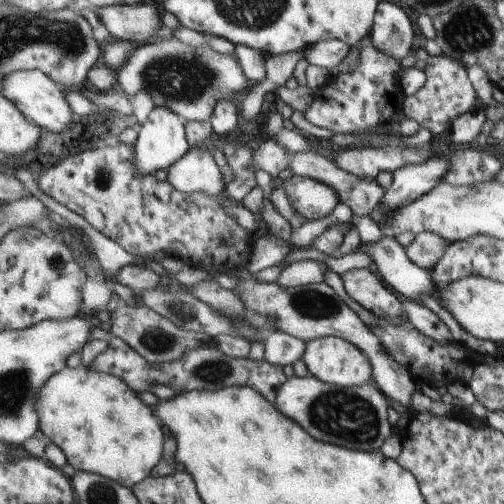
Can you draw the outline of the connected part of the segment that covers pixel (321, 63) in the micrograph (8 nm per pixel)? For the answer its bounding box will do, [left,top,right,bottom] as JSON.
[304,40,351,72]

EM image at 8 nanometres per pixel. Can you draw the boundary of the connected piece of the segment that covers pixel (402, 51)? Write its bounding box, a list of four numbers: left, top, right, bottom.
[370,1,414,60]

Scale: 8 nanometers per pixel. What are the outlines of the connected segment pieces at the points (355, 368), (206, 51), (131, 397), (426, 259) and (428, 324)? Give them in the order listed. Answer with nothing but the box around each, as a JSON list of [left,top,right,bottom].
[[302,336,373,388],[118,34,253,124],[34,365,160,489],[405,231,449,270],[401,300,454,344]]

